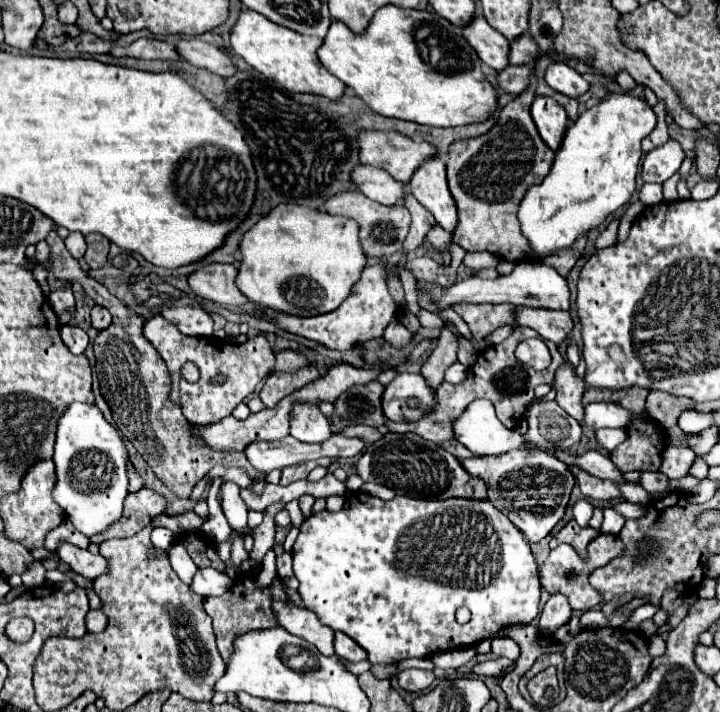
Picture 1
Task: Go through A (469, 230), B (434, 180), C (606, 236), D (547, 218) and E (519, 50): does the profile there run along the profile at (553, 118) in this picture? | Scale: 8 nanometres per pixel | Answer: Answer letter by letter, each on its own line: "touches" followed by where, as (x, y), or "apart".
A: touches (536, 127)
B: apart
C: apart
D: touches (562, 136)
E: apart

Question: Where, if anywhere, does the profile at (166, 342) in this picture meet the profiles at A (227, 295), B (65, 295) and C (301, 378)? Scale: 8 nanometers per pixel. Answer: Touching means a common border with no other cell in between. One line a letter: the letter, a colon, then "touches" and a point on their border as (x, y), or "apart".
A: apart
B: apart
C: touches (286, 372)

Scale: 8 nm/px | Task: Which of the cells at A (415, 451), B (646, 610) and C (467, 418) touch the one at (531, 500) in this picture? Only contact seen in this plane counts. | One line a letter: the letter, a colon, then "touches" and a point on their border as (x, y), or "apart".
A: touches (474, 475)
B: apart
C: touches (503, 453)

